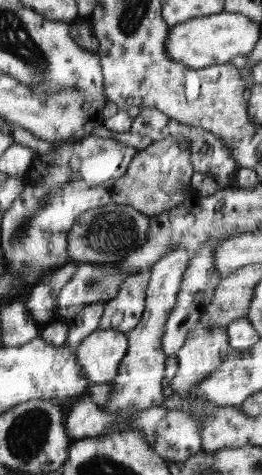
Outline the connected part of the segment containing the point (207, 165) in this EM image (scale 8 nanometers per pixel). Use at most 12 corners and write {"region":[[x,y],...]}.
{"region":[[194,127],[193,169],[233,187],[239,167],[217,135]]}

